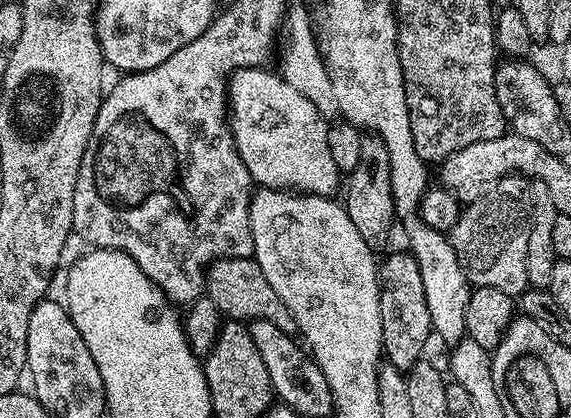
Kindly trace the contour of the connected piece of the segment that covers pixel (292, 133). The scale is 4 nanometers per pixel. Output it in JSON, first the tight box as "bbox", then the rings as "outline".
{"bbox":[227,67,343,196],"outline":[[[245,67],[229,77],[227,102],[231,130],[239,157],[243,165],[247,165],[247,173],[251,173],[254,184],[265,189],[336,196],[343,175],[337,170],[327,145],[330,124],[303,93],[287,85],[276,70],[269,70]]]}

